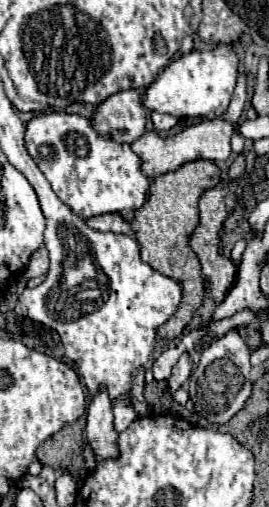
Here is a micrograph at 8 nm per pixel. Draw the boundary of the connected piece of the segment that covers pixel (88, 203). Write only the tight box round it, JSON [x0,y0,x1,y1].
[25,111,151,221]

